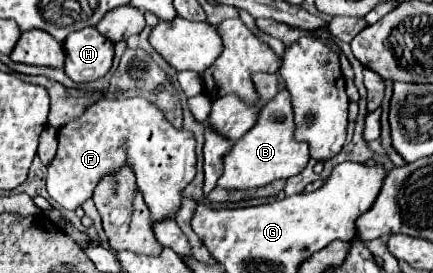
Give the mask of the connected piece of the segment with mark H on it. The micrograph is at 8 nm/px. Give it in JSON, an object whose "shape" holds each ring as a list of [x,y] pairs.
{"shape":[[[85,27],[67,35],[65,43],[65,73],[75,83],[95,81],[107,75],[113,63],[113,43],[95,27]]]}

